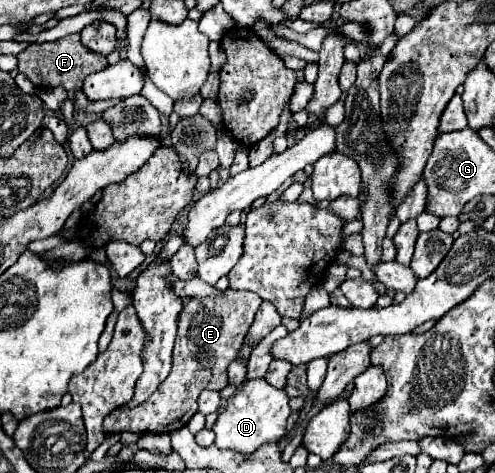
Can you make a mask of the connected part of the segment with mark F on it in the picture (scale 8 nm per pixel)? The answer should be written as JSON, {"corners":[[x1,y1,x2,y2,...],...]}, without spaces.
{"corners":[[78,33,66,35,64,39,58,39,52,43,42,43,42,45,34,43,18,55,18,71,24,73,38,89,56,87,56,85,62,85,66,91,82,89,82,81,90,73,102,71,106,65,108,65,108,61,104,55,98,55,98,53,82,47]]}

